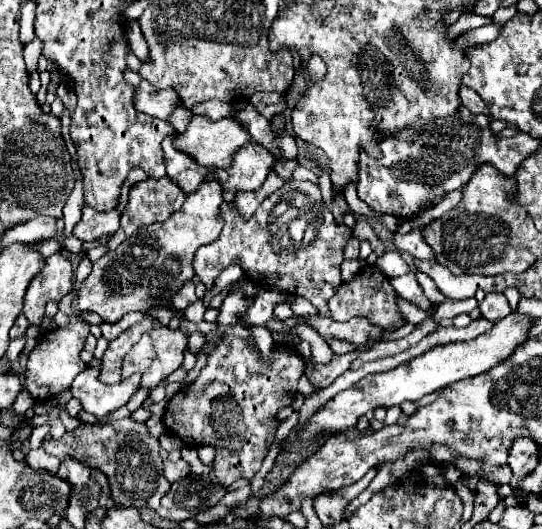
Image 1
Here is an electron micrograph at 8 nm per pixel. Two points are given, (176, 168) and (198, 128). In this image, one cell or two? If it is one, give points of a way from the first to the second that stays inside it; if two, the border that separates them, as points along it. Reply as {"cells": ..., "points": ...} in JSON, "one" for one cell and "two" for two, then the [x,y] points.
{"cells":"two","points":[[180,134],[175,141],[175,145],[181,151],[185,151],[192,158],[195,158],[196,162],[213,169]]}

